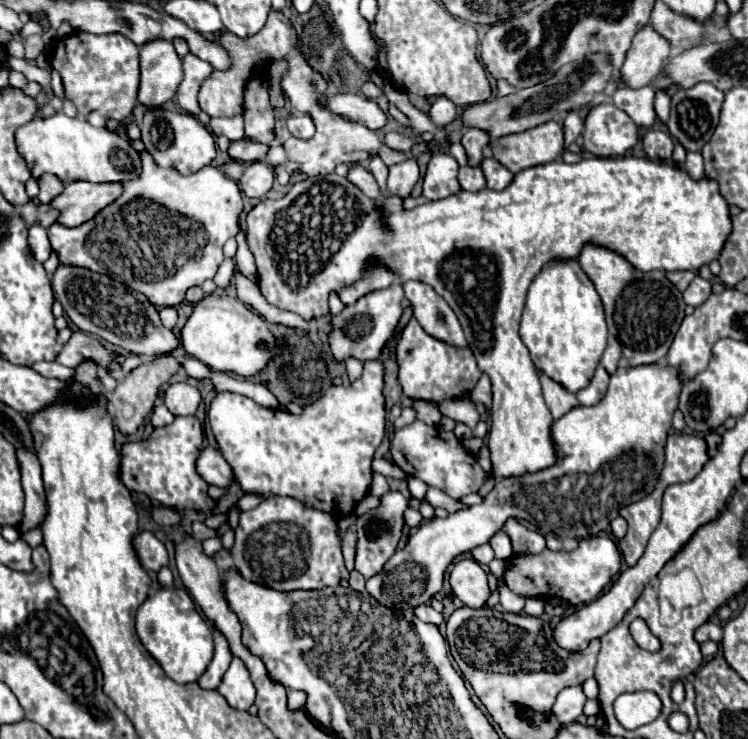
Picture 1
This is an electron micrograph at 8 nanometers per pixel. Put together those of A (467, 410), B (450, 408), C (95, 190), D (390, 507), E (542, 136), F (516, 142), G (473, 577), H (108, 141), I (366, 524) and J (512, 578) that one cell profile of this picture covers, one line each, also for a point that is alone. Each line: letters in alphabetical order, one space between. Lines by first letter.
A B
C
D I
E F
G
H
J

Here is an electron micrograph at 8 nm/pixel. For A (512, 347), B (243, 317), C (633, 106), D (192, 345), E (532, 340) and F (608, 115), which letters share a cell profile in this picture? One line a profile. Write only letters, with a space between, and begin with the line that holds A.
A
B D
C
E
F

